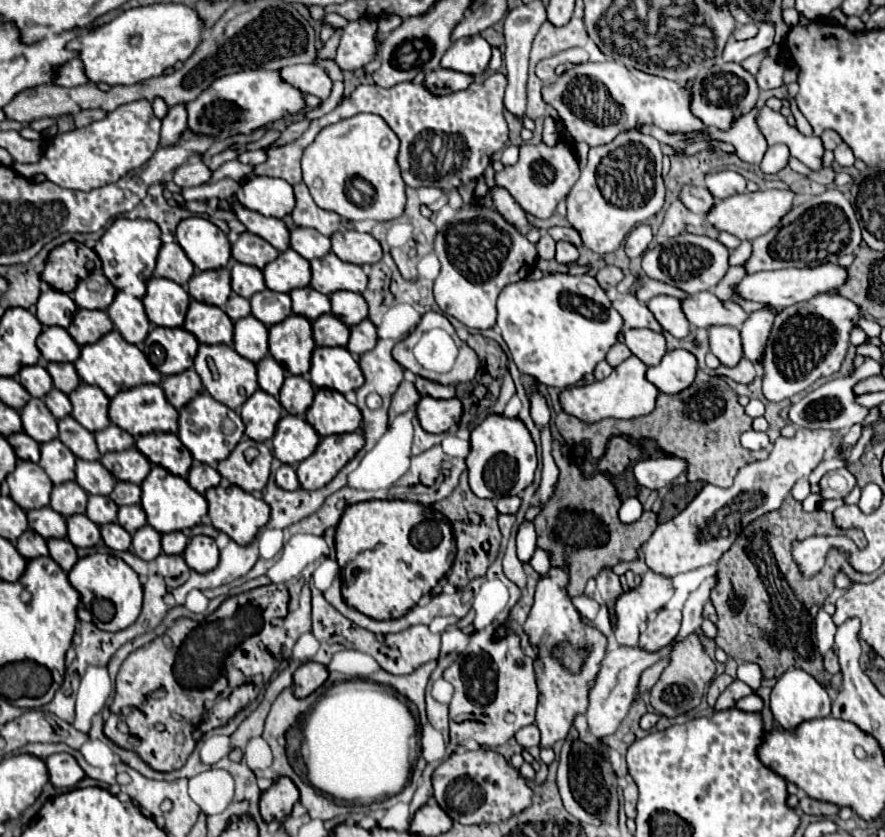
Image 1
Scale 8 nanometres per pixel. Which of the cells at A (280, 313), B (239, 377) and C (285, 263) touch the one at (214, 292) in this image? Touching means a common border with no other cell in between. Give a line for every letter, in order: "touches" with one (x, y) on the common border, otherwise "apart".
A: apart
B: apart
C: apart

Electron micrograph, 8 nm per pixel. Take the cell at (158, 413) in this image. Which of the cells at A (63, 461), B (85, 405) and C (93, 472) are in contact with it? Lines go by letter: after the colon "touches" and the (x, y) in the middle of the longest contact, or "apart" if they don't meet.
A: apart
B: touches (108, 411)
C: apart

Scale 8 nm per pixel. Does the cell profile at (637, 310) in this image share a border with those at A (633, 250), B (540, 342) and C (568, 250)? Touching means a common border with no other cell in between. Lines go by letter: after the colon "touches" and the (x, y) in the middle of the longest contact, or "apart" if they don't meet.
A: apart
B: touches (618, 314)
C: apart

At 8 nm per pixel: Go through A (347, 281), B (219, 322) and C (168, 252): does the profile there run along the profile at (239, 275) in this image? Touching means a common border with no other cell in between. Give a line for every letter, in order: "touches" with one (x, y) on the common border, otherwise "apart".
A: apart
B: apart
C: apart

